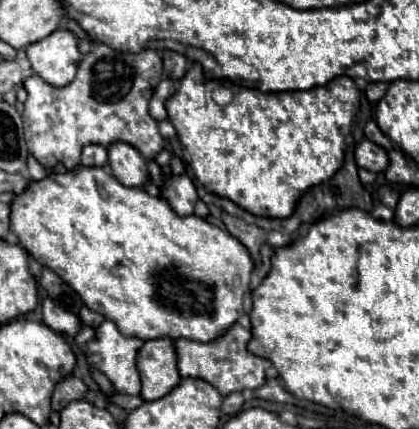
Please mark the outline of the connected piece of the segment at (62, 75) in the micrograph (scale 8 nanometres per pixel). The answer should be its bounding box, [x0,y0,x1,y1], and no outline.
[25,30,81,86]

